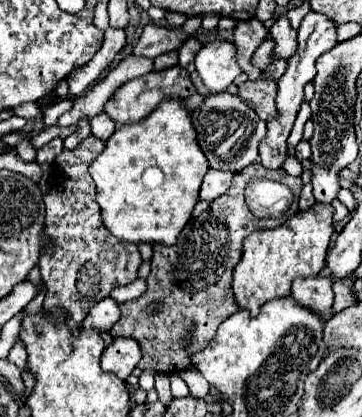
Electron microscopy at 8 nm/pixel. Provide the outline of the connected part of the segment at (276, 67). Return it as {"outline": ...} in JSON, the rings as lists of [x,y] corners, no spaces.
{"outline":[[[279,59],[279,61],[271,63],[271,65],[267,65],[265,71],[263,71],[263,75],[265,75],[265,79],[275,79],[275,81],[279,81],[281,75],[285,73],[285,67],[287,67],[287,63],[285,63],[283,59]]]}

